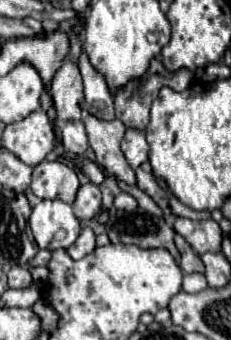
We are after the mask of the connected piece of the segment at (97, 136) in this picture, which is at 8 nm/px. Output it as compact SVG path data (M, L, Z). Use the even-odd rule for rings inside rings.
M81 105L81 107L83 107L81 119L85 123L85 131L87 131L91 149L97 155L97 163L107 171L107 175L133 185L135 173L119 149L119 143L125 135L125 125L117 119L113 119L113 121L97 119L91 113L87 113L85 105Z

